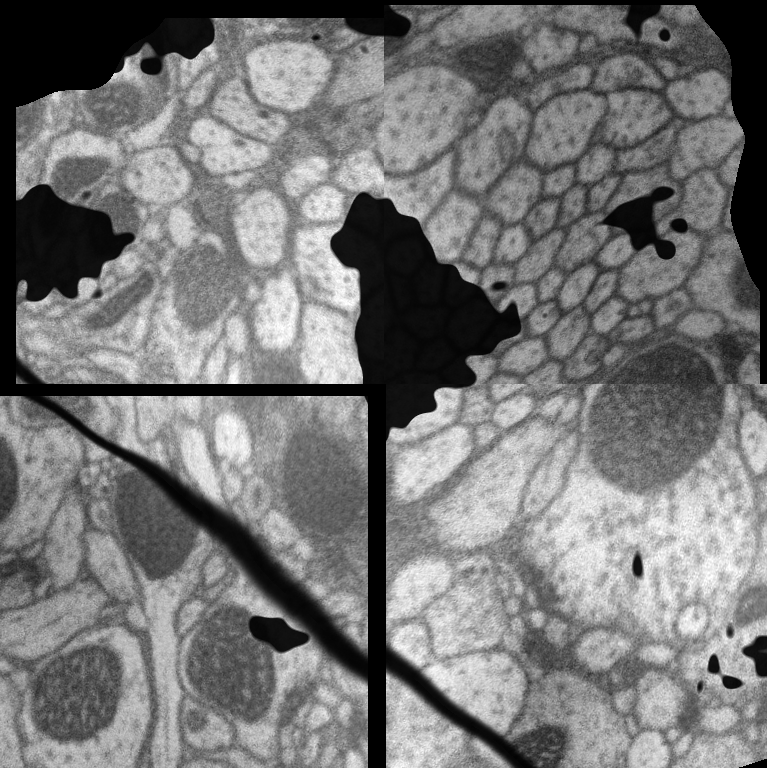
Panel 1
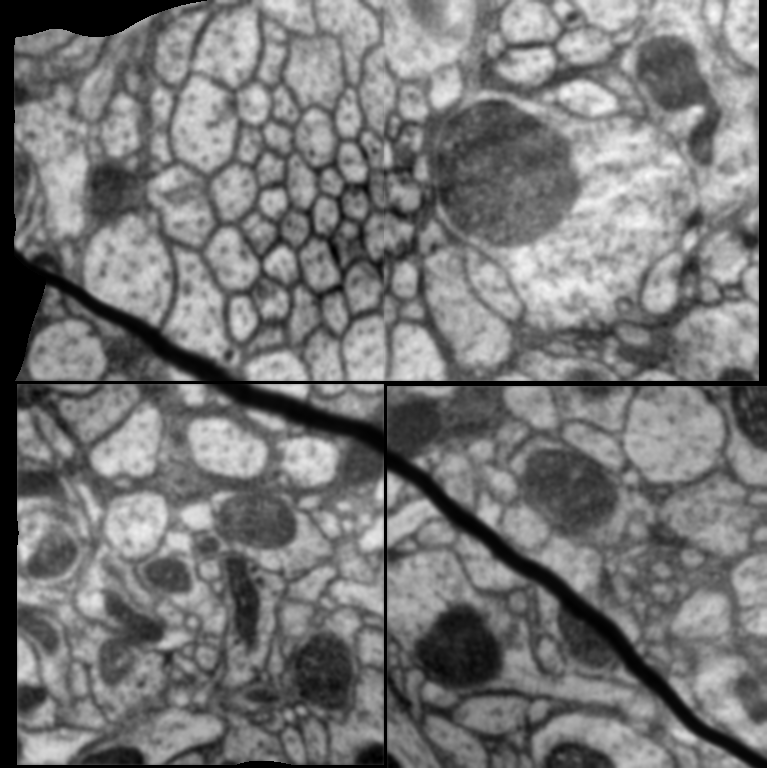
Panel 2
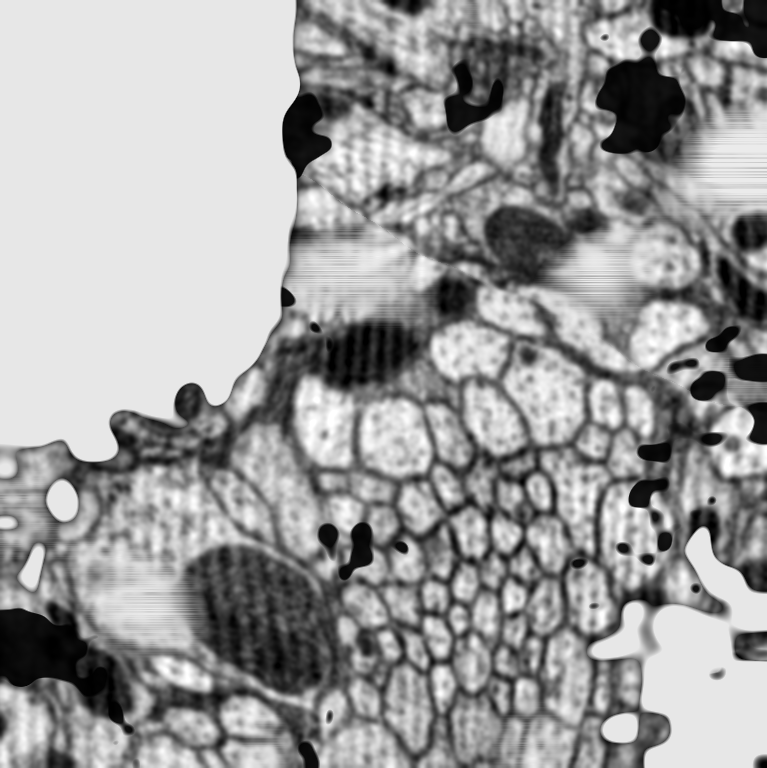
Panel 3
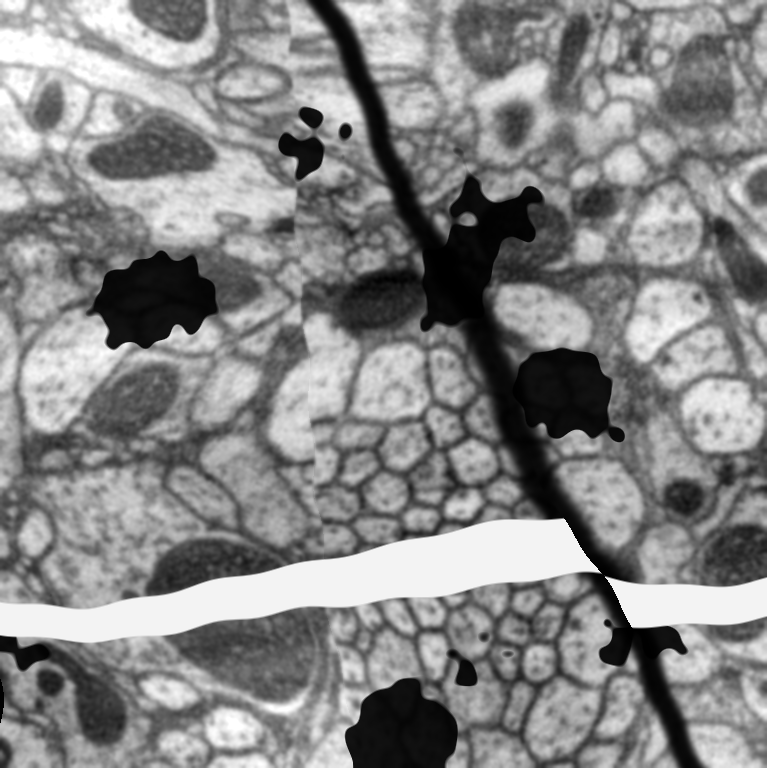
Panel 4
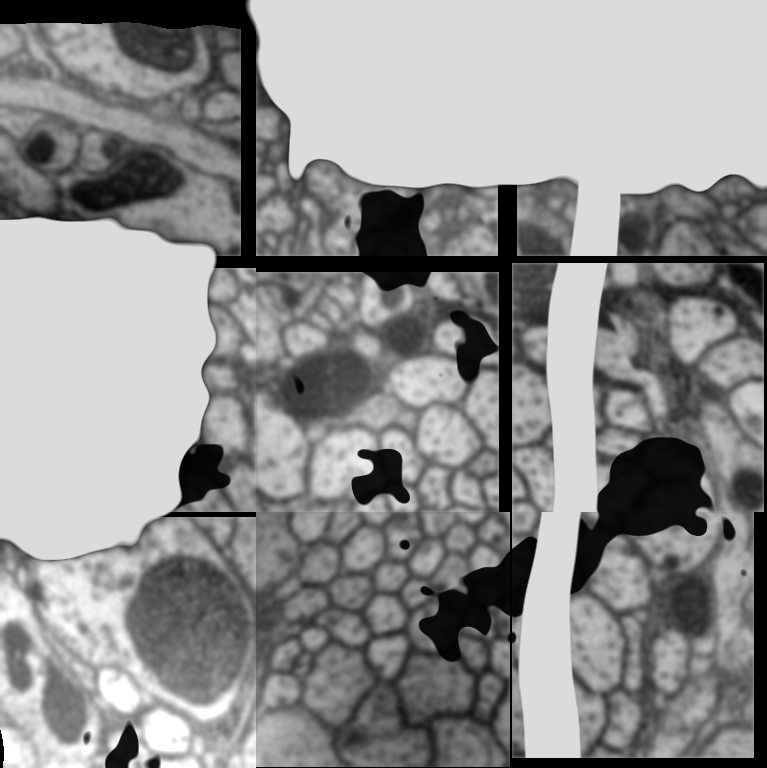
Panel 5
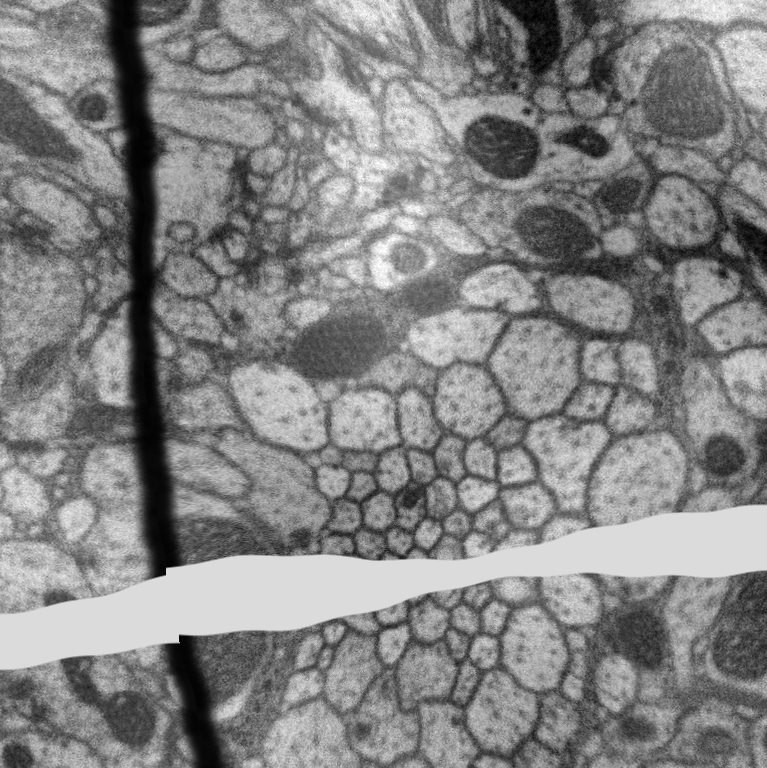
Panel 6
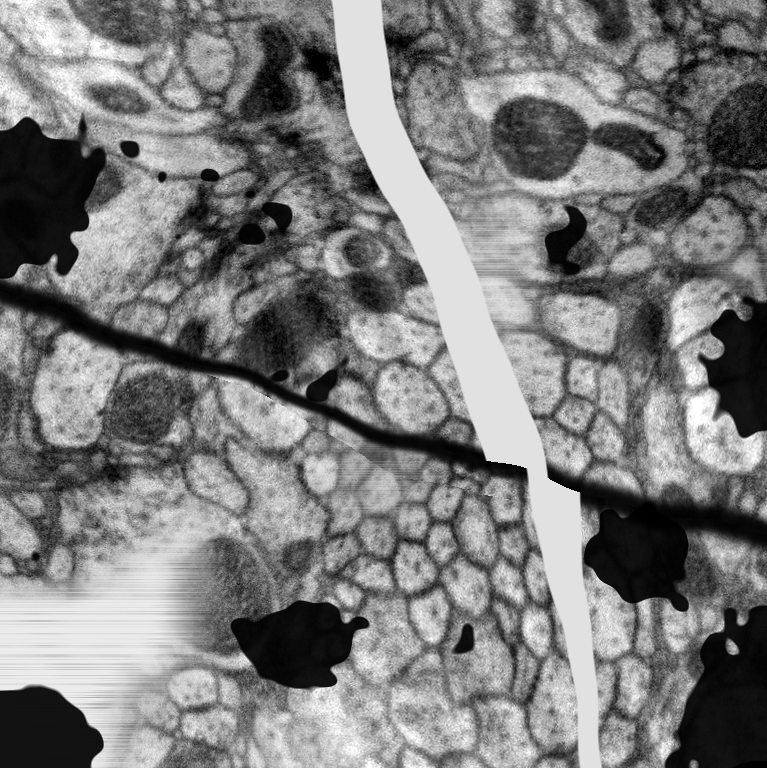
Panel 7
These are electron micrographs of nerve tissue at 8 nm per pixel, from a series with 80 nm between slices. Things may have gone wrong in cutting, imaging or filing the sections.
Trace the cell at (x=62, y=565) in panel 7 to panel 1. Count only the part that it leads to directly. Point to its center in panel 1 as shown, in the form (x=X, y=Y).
(x=597, y=651)

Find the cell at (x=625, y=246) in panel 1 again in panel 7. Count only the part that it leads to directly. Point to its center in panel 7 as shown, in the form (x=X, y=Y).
(x=431, y=612)

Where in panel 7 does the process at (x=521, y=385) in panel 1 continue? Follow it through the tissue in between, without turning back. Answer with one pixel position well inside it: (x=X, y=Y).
(x=356, y=465)

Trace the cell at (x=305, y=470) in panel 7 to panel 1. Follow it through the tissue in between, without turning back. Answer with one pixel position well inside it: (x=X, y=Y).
(x=510, y=410)

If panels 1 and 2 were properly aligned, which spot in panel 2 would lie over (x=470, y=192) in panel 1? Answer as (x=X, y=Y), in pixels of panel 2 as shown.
(x=212, y=232)

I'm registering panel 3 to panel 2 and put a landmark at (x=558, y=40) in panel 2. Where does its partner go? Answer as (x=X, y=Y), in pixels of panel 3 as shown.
(x=225, y=740)

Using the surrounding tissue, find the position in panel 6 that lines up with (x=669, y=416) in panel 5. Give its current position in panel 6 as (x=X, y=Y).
(x=659, y=389)

